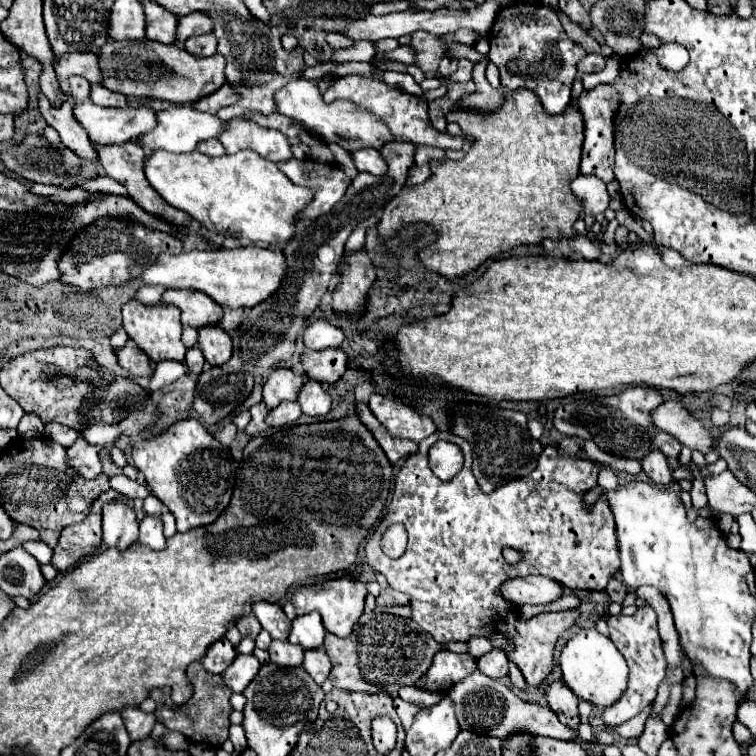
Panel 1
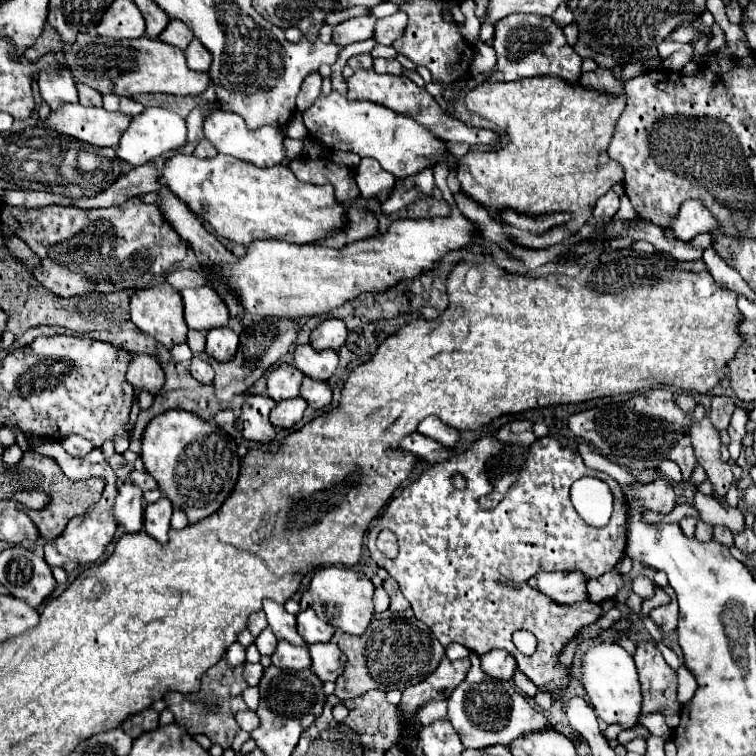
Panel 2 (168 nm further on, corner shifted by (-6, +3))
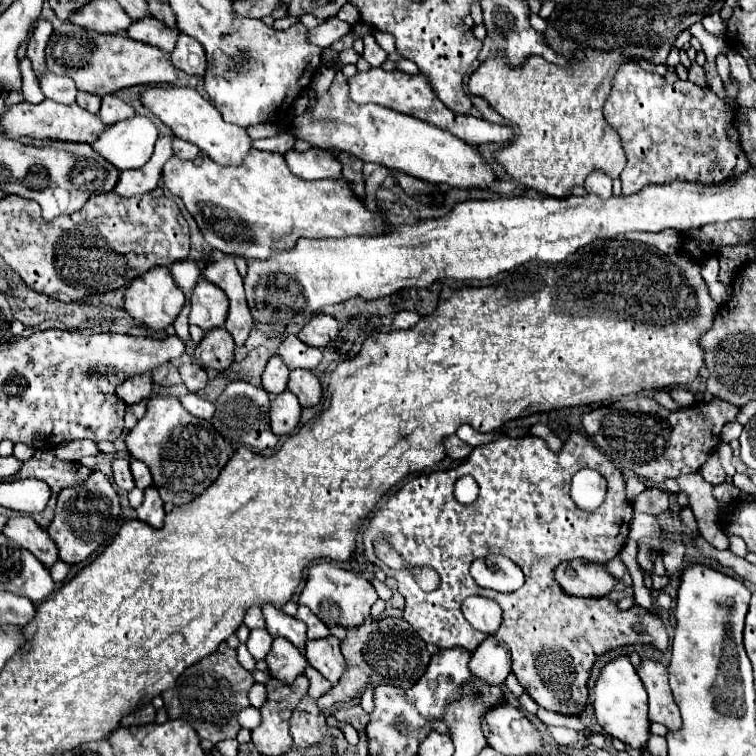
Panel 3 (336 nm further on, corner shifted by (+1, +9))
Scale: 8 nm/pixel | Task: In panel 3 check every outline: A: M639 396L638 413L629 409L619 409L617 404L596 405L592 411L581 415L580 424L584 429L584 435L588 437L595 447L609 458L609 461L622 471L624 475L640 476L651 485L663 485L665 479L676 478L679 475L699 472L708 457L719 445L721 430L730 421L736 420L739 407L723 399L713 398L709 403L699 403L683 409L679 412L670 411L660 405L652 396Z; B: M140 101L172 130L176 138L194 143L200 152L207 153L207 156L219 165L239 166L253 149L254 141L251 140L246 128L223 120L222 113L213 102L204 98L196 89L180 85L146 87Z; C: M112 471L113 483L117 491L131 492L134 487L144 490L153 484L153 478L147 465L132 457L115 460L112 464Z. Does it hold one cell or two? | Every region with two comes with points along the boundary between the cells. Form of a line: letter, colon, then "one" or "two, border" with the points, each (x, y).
A: one
B: one
C: two, border (129, 458), (129, 470), (136, 486)

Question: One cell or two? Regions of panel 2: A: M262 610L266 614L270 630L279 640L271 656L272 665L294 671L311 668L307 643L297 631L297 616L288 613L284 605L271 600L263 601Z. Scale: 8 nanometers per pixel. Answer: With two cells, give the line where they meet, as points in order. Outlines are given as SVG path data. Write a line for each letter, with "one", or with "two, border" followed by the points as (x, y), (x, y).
A: two, border (279, 640), (283, 639), (292, 644), (306, 646)

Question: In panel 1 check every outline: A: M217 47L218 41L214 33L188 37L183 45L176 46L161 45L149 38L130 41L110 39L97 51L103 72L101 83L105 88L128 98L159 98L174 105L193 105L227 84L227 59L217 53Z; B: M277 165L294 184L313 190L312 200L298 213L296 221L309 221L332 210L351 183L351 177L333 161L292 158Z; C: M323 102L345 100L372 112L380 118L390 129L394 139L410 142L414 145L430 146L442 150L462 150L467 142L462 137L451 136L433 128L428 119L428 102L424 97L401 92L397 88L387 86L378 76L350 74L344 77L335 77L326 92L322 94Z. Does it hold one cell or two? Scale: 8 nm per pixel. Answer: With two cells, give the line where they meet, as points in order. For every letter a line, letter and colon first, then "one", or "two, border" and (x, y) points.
A: two, border (183, 44), (189, 52), (197, 56), (207, 56), (211, 53), (216, 53)
B: one
C: one

